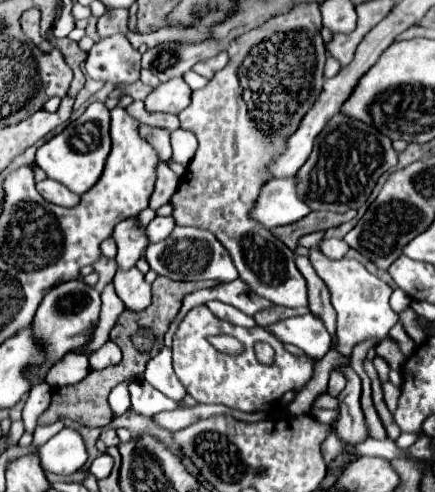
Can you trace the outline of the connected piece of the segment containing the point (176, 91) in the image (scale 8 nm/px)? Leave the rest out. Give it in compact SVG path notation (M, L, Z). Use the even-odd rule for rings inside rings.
M174 77L160 87L156 87L146 97L146 109L148 111L164 111L164 113L180 113L190 105L190 93L192 89L186 85L184 77Z

